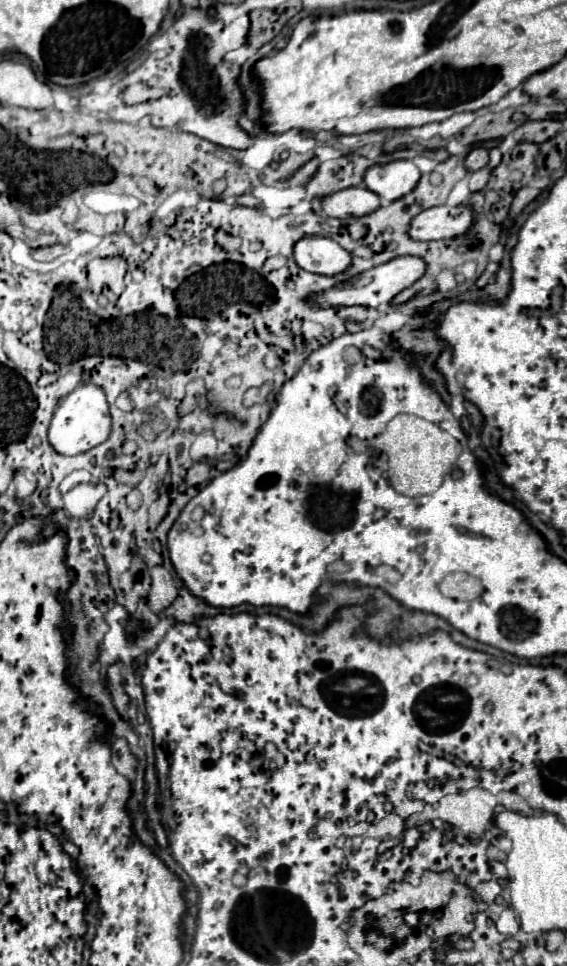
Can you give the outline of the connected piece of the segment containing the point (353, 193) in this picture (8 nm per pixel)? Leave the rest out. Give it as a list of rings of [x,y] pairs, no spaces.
[[[366,186],[346,188],[328,198],[322,198],[324,212],[332,218],[350,218],[350,216],[366,216],[382,206],[380,198],[370,192]]]

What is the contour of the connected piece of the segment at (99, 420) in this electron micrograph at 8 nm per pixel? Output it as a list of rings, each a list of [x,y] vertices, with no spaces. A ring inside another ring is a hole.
[[[88,384],[88,386],[80,386],[76,390],[72,390],[68,396],[64,396],[60,400],[58,410],[54,412],[54,418],[50,424],[48,440],[58,454],[76,456],[76,454],[92,450],[94,446],[102,444],[104,440],[108,440],[110,432],[112,432],[112,420],[110,420],[106,396],[98,386]]]

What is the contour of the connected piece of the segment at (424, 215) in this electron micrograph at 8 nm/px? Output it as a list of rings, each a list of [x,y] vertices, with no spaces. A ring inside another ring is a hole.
[[[436,206],[420,212],[408,234],[414,240],[442,240],[466,234],[474,224],[474,210],[470,206]]]

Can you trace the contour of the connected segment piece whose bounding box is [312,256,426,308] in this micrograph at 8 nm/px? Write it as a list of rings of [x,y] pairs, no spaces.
[[[398,256],[398,258],[392,258],[390,262],[386,264],[380,264],[364,274],[360,274],[360,278],[370,278],[366,286],[360,286],[360,288],[332,288],[328,292],[322,292],[322,294],[314,294],[312,300],[318,304],[318,306],[352,306],[352,304],[362,304],[362,306],[372,306],[372,308],[378,308],[382,304],[388,304],[392,302],[392,298],[402,292],[404,288],[412,286],[418,278],[424,276],[424,270],[426,270],[426,264],[424,260],[420,260],[418,256]]]

